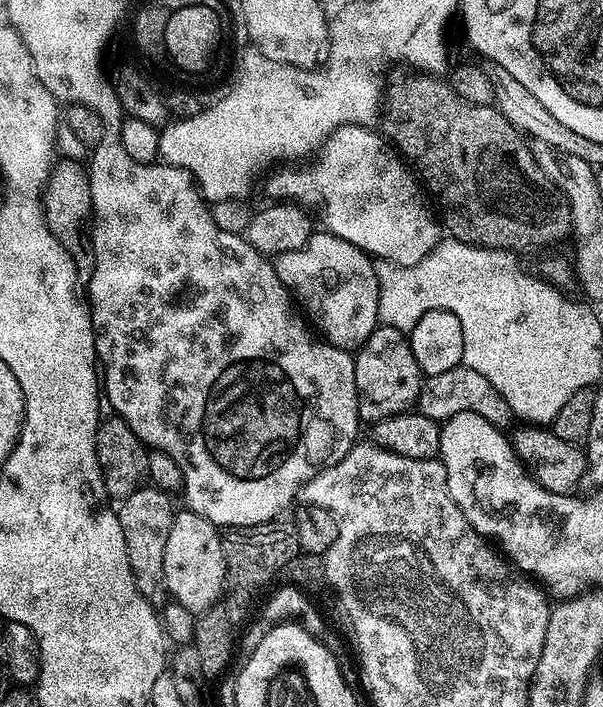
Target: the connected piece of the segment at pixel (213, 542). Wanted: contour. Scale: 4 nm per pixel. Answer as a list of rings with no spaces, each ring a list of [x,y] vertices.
[[[191,510],[176,512],[174,522],[170,526],[170,535],[166,538],[166,558],[164,559],[164,581],[168,587],[168,596],[186,610],[197,614],[203,614],[215,606],[226,592],[228,579],[228,563],[224,557],[224,541],[215,524],[206,518],[202,518]]]

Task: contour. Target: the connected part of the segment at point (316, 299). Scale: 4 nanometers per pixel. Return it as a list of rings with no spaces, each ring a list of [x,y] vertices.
[[[327,230],[313,231],[312,237],[302,246],[302,250],[290,250],[286,254],[275,257],[276,273],[284,284],[284,289],[289,292],[295,303],[302,309],[303,315],[313,325],[320,327],[319,335],[335,348],[355,350],[362,347],[364,340],[370,338],[372,331],[378,326],[378,280],[373,257],[367,252],[338,238]]]

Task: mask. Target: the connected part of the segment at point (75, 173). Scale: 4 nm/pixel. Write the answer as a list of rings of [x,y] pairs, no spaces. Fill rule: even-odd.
[[[57,159],[48,173],[43,185],[42,211],[48,228],[62,242],[62,250],[70,254],[76,267],[76,279],[87,282],[94,270],[94,246],[90,235],[90,221],[92,218],[92,199],[90,198],[90,182],[88,169],[76,160]],[[45,187],[45,188],[44,188]]]

